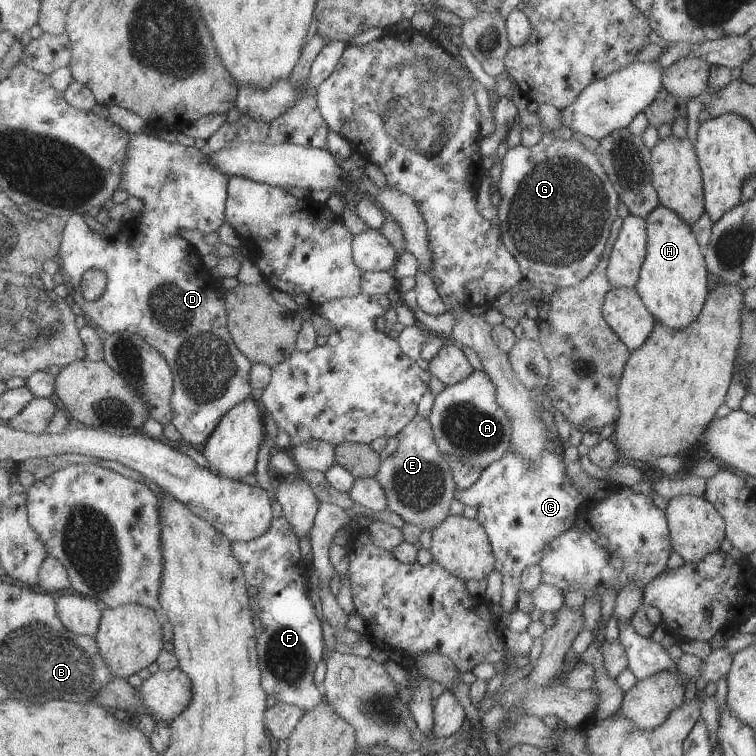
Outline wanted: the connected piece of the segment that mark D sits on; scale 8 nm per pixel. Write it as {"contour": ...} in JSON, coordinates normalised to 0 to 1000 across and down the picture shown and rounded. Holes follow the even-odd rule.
{"contour":[[[193,175],[173,176],[169,180],[167,190],[164,213],[161,214],[157,226],[157,251],[165,251],[171,259],[179,259],[188,266],[188,275],[185,276],[185,286],[180,290],[161,294],[157,306],[140,315],[134,315],[132,310],[127,307],[119,307],[107,284],[91,284],[90,290],[85,292],[85,300],[82,304],[82,313],[79,317],[79,327],[77,337],[81,339],[81,349],[83,349],[81,357],[82,364],[91,365],[91,372],[99,384],[94,392],[90,392],[91,399],[99,399],[106,405],[108,413],[112,413],[118,421],[128,430],[128,435],[132,439],[143,443],[151,439],[168,438],[177,443],[185,444],[194,455],[198,455],[213,471],[221,478],[228,495],[228,522],[225,526],[225,538],[228,540],[228,554],[225,560],[229,561],[231,569],[237,571],[242,586],[259,594],[269,593],[274,578],[282,571],[282,567],[290,561],[292,552],[317,529],[321,529],[327,522],[336,521],[329,508],[329,488],[333,483],[327,472],[316,466],[316,462],[311,458],[311,454],[306,450],[299,430],[299,407],[296,406],[296,393],[290,392],[290,373],[282,372],[275,361],[275,356],[265,347],[265,336],[261,333],[259,325],[253,324],[249,319],[245,319],[237,312],[237,302],[245,302],[245,304],[255,304],[266,307],[270,312],[278,307],[287,306],[290,299],[296,294],[296,267],[299,263],[299,246],[302,242],[302,233],[296,231],[287,221],[280,218],[276,204],[270,197],[261,197],[259,194],[245,194],[238,189],[222,189],[213,183],[200,181]],[[116,354],[130,354],[140,362],[140,378],[136,389],[128,397],[114,398],[107,393],[104,386],[103,372],[107,370],[107,364]]]}

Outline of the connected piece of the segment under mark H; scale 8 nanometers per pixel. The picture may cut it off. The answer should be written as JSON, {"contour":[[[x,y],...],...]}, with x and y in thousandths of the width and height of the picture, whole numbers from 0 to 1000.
{"contour":[[[869,271],[853,288],[854,337],[839,382],[864,422],[889,435],[919,423],[935,392],[935,357],[930,332],[913,299],[886,275]]]}

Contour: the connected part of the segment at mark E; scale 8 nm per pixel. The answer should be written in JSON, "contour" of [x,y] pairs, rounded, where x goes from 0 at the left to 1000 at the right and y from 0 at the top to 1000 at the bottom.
{"contour":[[[550,548],[522,578],[528,583],[526,590],[513,604],[505,606],[499,627],[495,630],[507,647],[511,672],[526,680],[536,692],[571,701],[594,681],[594,667],[601,660],[599,652],[604,648],[595,619],[575,587],[566,554],[558,554]]]}

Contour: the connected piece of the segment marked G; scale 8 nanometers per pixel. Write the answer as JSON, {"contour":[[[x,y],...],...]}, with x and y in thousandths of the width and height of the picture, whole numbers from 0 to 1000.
{"contour":[[[720,175],[716,185],[705,193],[693,194],[688,190],[680,196],[672,196],[661,213],[661,235],[656,253],[660,255],[661,262],[660,271],[656,274],[660,290],[657,303],[661,316],[665,319],[668,328],[676,335],[676,339],[684,345],[692,368],[700,374],[709,377],[720,373],[731,376],[734,381],[750,381],[771,370],[788,353],[806,312],[808,295],[816,287],[815,275],[816,270],[819,270],[819,261],[803,229],[798,225],[795,214],[792,214],[784,201],[776,200],[766,187],[758,183],[745,185],[735,177]]]}

